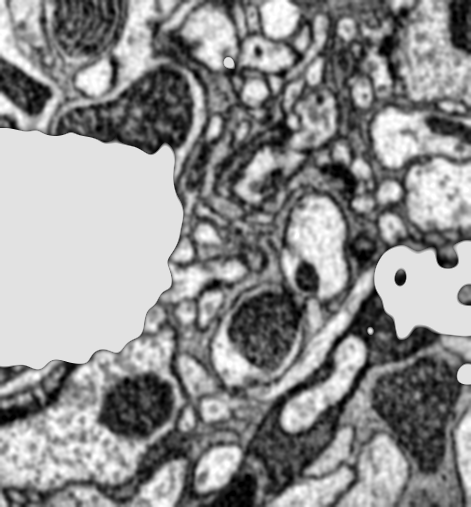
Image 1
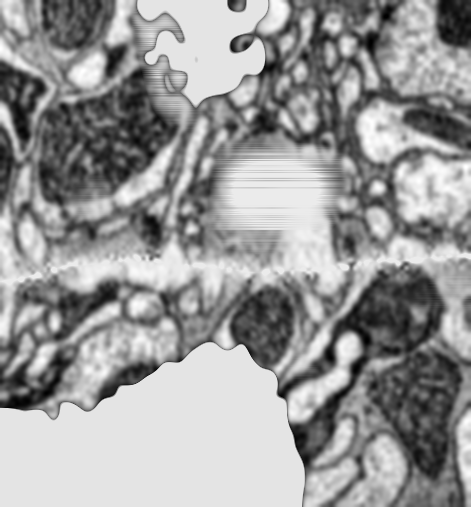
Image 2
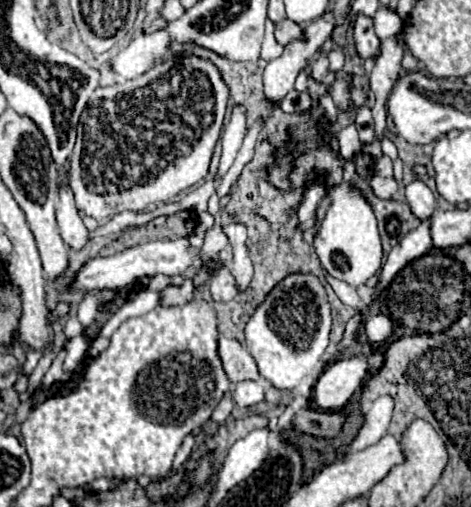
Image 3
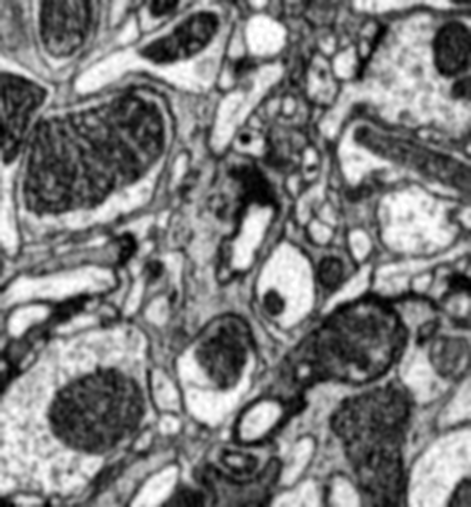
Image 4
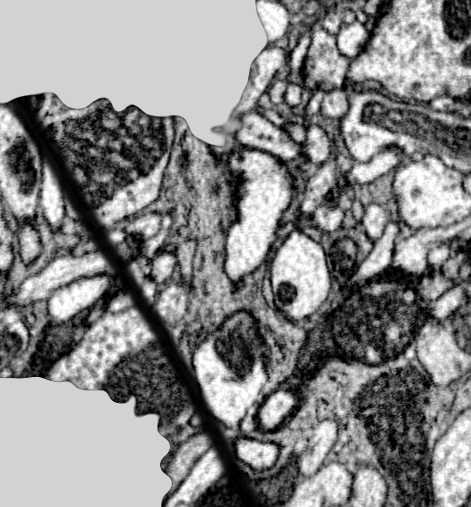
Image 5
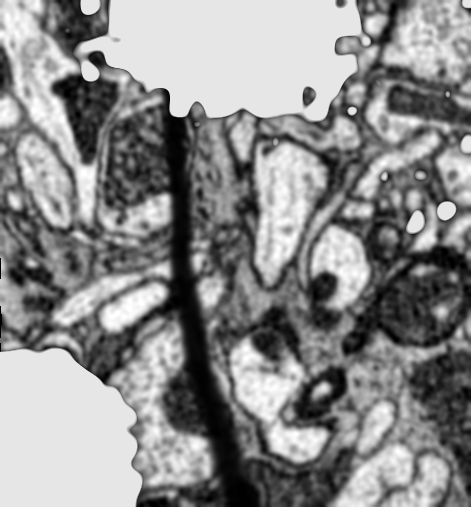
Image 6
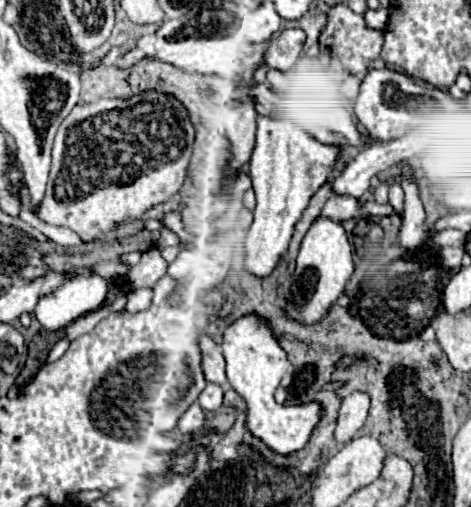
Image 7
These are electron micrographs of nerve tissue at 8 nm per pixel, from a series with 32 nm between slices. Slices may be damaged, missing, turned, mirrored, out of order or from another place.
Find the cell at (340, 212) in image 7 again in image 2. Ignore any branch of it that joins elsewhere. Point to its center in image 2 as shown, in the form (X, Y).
(346, 204)

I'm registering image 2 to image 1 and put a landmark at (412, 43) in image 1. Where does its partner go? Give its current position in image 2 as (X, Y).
(399, 39)

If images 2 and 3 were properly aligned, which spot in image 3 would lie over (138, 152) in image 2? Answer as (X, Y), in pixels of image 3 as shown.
(178, 140)

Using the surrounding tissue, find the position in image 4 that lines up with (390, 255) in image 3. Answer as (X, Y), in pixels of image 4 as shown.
(324, 300)

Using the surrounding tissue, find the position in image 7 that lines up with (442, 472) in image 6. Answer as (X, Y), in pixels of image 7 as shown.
(403, 472)

